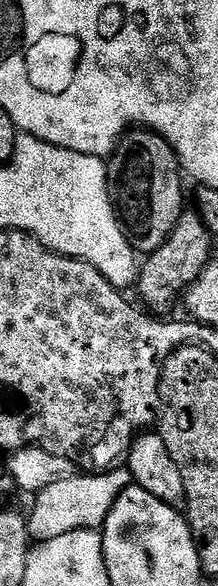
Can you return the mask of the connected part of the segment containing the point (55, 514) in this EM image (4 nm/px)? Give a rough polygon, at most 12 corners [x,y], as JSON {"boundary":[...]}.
{"boundary":[[130,472],[74,473],[35,496],[36,543],[99,528]]}

